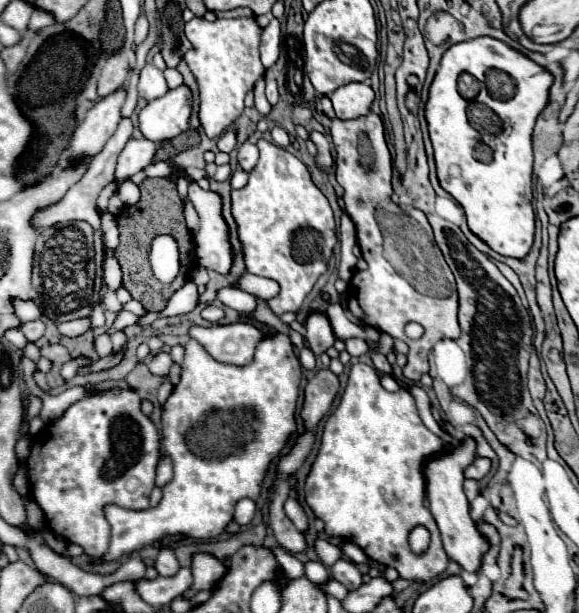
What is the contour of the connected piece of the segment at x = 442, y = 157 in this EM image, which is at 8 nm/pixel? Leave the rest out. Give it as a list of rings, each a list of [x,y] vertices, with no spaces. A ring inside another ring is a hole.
[[[477,37],[455,43],[445,51],[441,67],[437,69],[437,79],[429,89],[425,117],[435,149],[439,181],[443,189],[451,193],[465,209],[469,229],[485,239],[493,251],[505,257],[523,259],[535,239],[535,209],[531,205],[531,131],[539,111],[547,107],[551,83],[553,75],[525,53],[495,37]],[[463,71],[481,81],[481,93],[477,101],[491,107],[503,119],[503,129],[507,131],[507,137],[501,139],[499,147],[495,147],[495,157],[491,163],[477,161],[477,145],[469,143],[467,101],[457,89],[457,79]]]

